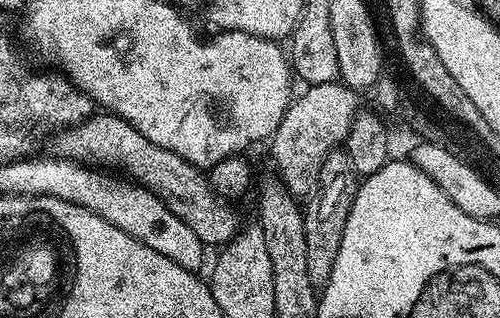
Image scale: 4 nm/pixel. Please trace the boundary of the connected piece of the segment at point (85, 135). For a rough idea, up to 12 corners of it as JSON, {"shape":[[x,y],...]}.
{"shape":[[116,114],[61,131],[61,157],[131,174],[207,246],[238,234],[209,177]]}

